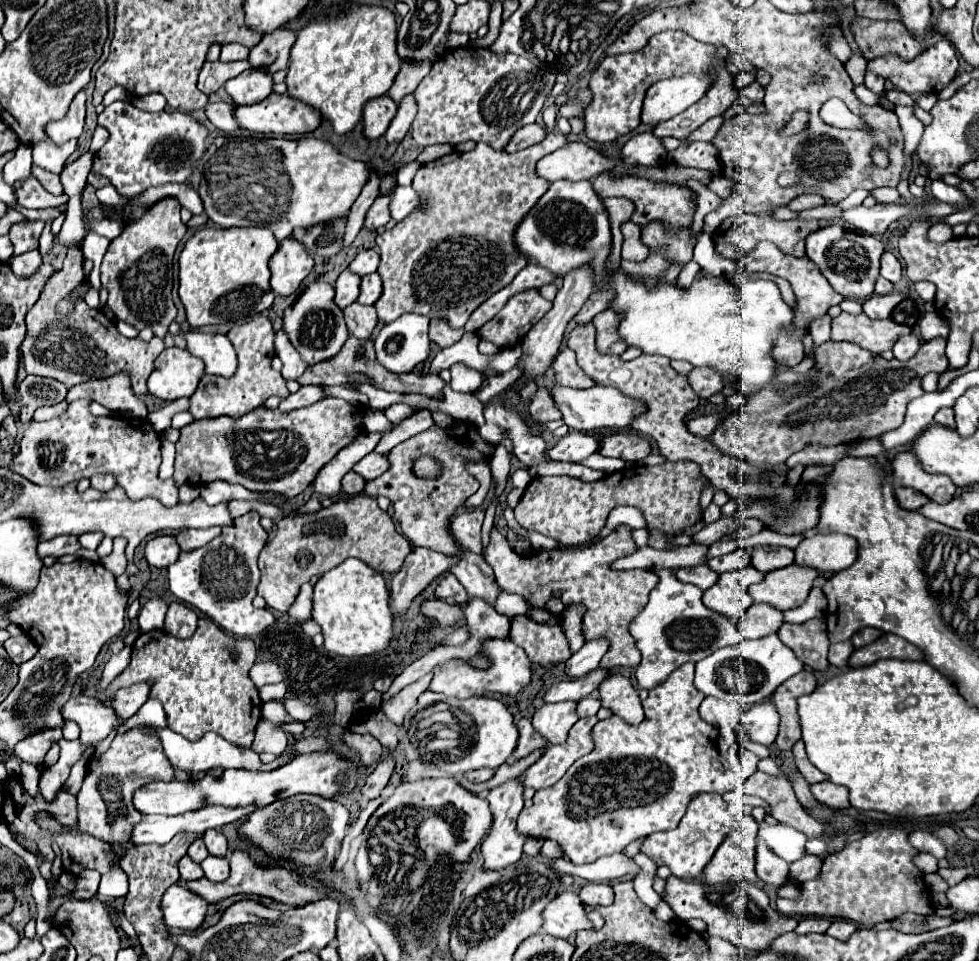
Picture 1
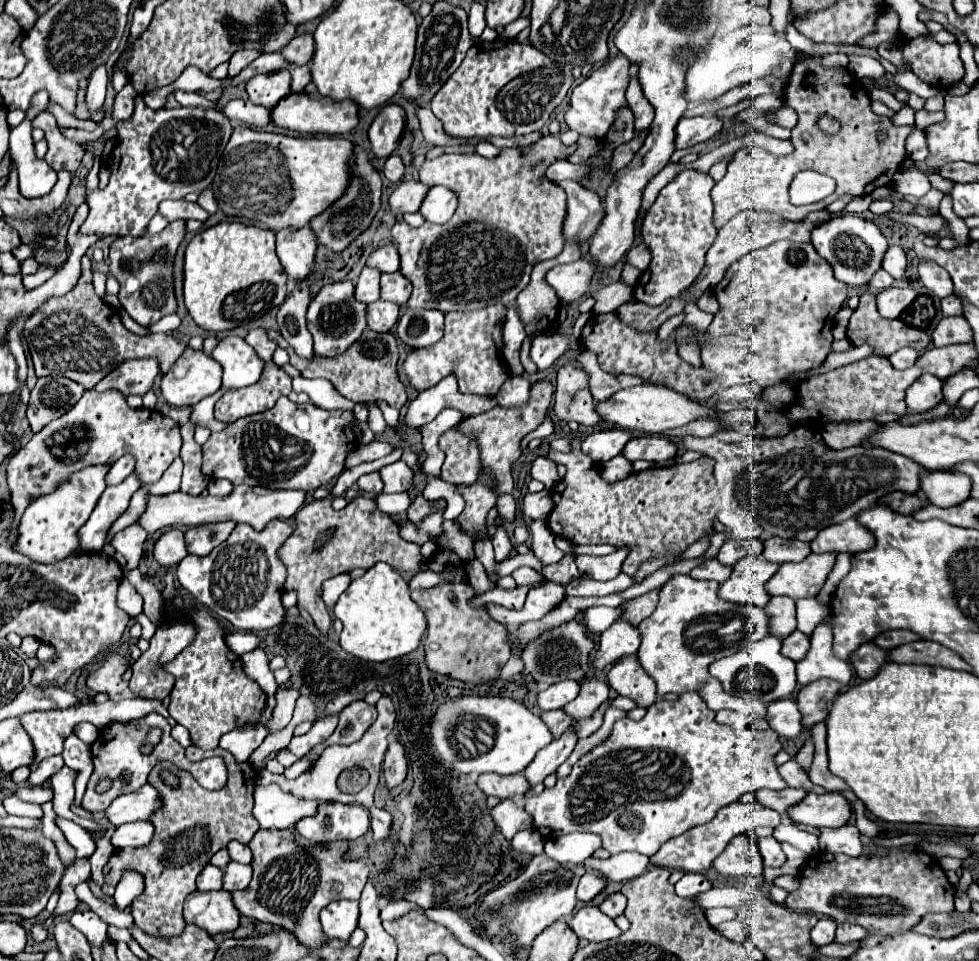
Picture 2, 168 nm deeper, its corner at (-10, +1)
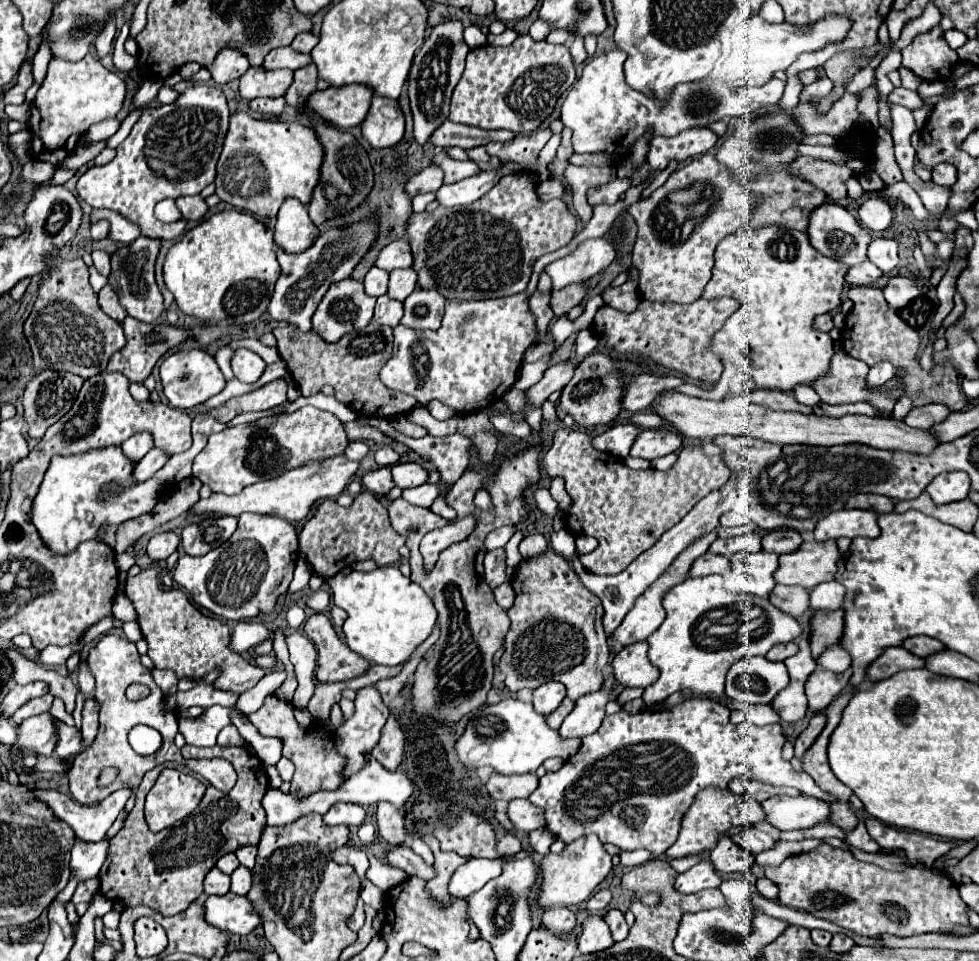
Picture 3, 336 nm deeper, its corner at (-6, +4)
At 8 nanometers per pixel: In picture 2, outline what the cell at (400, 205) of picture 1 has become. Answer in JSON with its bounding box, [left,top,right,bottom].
[420,186,456,224]

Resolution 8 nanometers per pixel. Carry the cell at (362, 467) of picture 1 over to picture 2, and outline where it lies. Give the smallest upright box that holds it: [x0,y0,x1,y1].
[380,460,414,494]

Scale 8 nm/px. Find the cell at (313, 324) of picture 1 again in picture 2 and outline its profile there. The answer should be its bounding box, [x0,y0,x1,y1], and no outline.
[306,282,366,358]

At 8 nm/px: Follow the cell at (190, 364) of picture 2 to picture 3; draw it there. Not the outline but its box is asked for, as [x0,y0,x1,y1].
[160,349,226,409]

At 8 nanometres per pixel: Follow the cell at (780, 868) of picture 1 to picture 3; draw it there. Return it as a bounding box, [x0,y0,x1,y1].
[732,827,774,855]

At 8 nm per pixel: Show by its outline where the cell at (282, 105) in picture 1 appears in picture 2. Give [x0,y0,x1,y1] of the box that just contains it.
[272,92,358,136]

